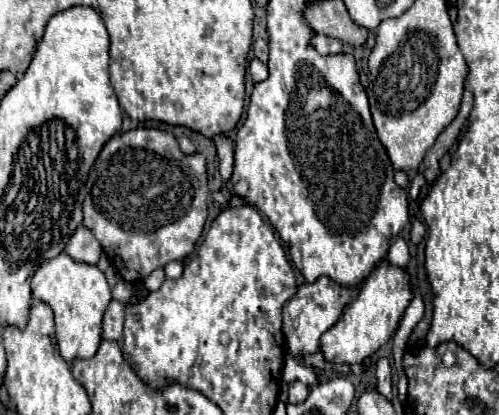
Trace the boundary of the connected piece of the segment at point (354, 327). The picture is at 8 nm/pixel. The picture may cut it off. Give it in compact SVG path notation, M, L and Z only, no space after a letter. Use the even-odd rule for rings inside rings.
M386 260L374 270L374 276L368 276L362 284L358 298L346 306L344 316L322 334L320 338L320 352L326 360L334 364L362 364L366 356L372 356L382 344L398 328L404 308L412 300L410 278L408 272L396 266L390 266Z

